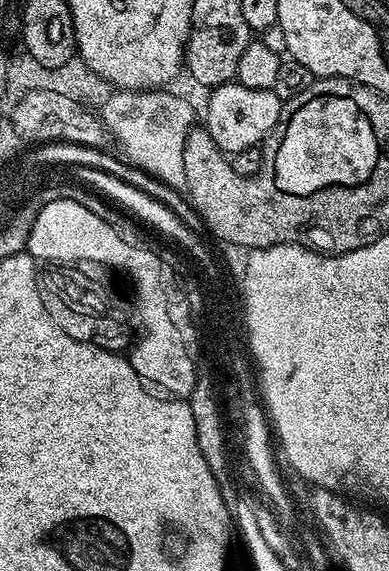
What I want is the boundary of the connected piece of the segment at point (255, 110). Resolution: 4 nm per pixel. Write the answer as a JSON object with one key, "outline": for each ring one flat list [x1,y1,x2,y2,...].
{"outline":[[231,81,221,86,211,87,208,98,208,111,204,114,203,125,214,140,217,151,231,156,242,152,242,148,260,146,264,139,278,124,281,101,277,94,270,90,246,88,241,82]]}

